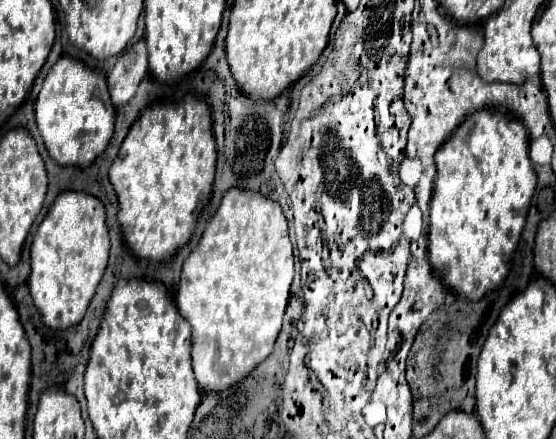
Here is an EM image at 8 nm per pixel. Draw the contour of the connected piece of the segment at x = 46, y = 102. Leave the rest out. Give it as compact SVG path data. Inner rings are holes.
M61 56L43 80L35 100L35 120L47 152L61 166L89 166L103 154L115 124L115 106L109 102L105 74L85 66L81 60Z

